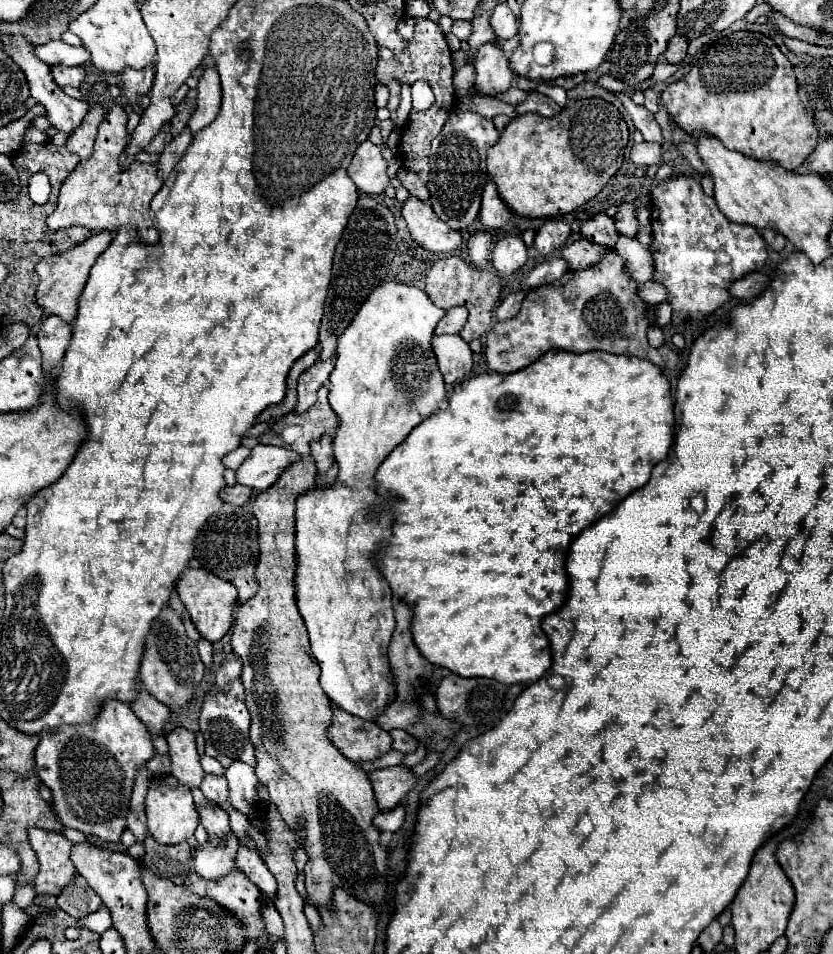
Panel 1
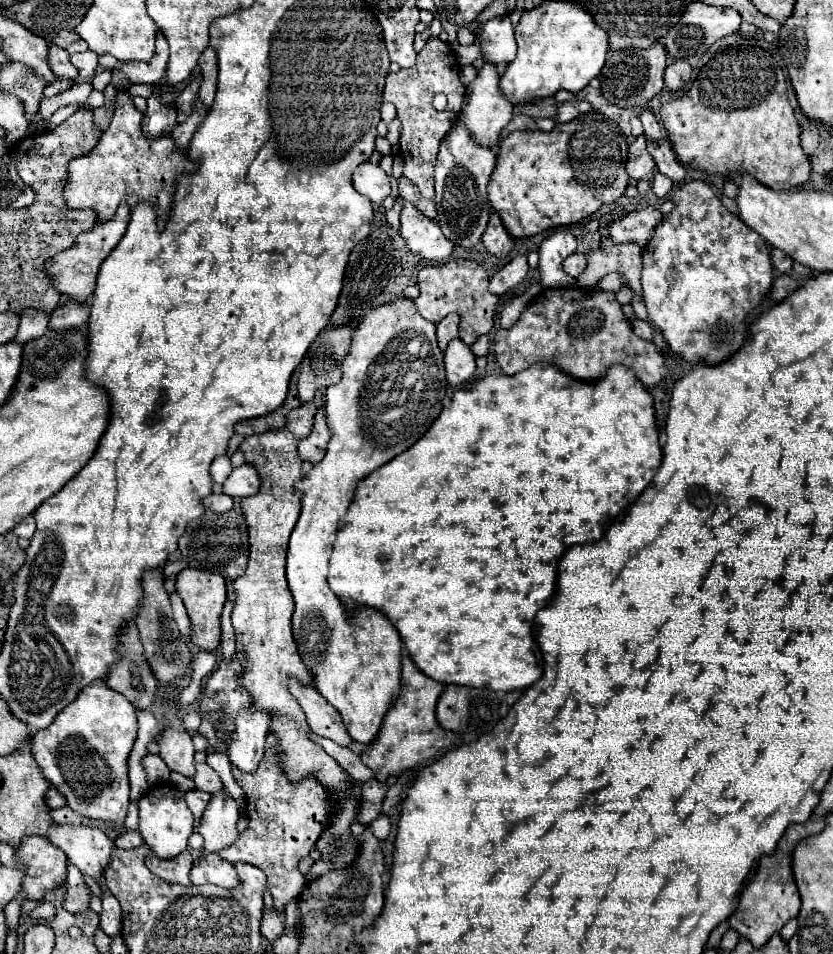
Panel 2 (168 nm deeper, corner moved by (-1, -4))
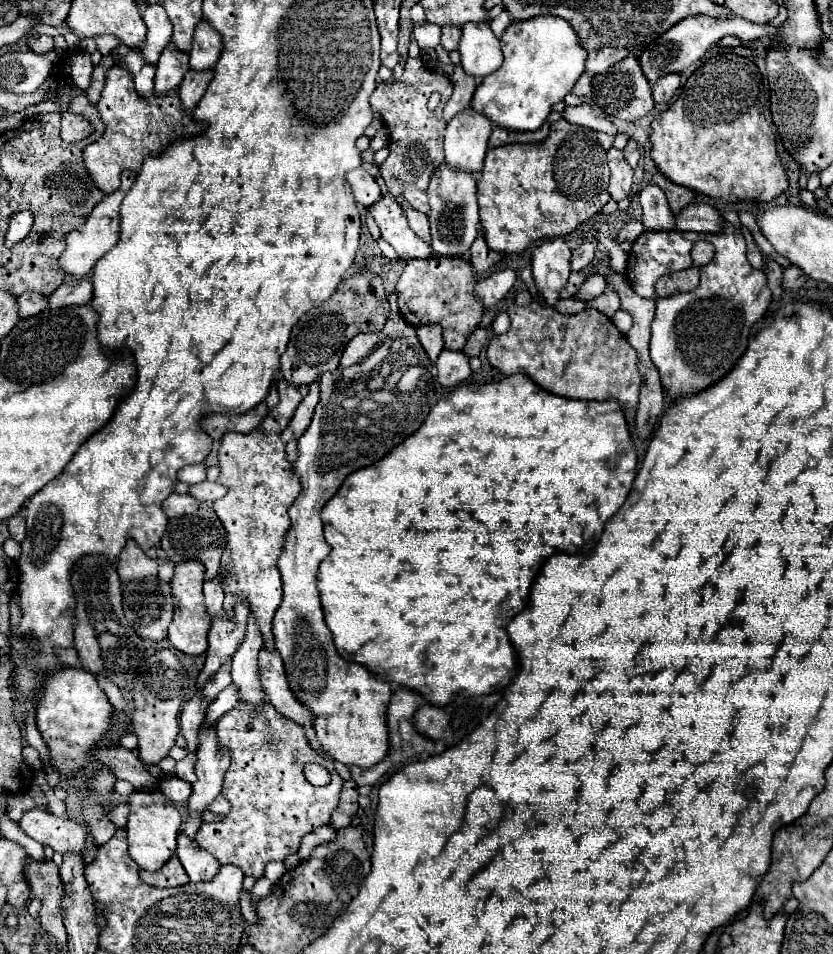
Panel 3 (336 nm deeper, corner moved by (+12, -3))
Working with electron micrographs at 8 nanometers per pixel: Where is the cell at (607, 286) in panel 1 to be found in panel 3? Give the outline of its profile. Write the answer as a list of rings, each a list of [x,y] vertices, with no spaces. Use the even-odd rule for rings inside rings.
[[[532,300],[528,306],[510,306],[508,316],[512,320],[510,330],[502,336],[492,336],[486,358],[488,362],[498,368],[502,374],[516,374],[522,372],[532,378],[540,388],[574,400],[606,400],[616,396],[622,406],[636,406],[640,394],[640,372],[638,372],[638,358],[636,350],[628,344],[626,336],[618,332],[610,318],[606,318],[596,308],[586,308],[580,314],[562,314],[548,304]]]

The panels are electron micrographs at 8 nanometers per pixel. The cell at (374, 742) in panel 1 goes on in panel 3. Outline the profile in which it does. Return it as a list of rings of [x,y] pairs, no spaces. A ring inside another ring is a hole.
[[[260,650],[258,668],[260,668],[262,686],[264,686],[266,694],[268,694],[270,704],[282,716],[286,716],[292,722],[300,724],[302,728],[310,730],[314,714],[292,694],[292,690],[288,686],[288,678],[286,678],[286,672],[284,672],[280,654],[278,652],[268,652],[268,650]]]

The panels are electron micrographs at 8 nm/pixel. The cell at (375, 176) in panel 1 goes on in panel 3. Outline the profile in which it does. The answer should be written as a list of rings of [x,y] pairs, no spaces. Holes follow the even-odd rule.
[[[362,168],[350,170],[346,174],[346,180],[350,182],[350,186],[354,190],[354,198],[358,204],[368,208],[380,198],[380,186],[376,184],[376,180],[366,170],[362,170]]]

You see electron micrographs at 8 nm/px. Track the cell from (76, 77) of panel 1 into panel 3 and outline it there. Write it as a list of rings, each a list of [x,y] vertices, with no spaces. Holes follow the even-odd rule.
[[[30,36],[28,48],[34,54],[48,54],[54,50],[54,40],[52,40],[52,36]]]

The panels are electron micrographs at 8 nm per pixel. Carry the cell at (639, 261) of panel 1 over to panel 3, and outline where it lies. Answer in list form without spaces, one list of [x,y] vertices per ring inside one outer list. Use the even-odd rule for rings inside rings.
[[[570,296],[570,298],[562,300],[560,304],[556,304],[556,310],[562,312],[562,314],[578,314],[584,308],[586,308],[586,302],[580,300],[580,298],[576,298],[576,296]]]

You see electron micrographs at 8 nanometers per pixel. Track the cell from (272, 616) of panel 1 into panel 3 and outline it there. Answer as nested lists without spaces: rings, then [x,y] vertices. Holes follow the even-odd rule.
[[[284,380],[278,382],[278,392],[280,402],[268,412],[268,416],[256,430],[246,436],[228,432],[222,438],[222,446],[218,452],[218,482],[224,482],[224,486],[228,486],[228,494],[214,502],[214,512],[222,520],[228,534],[226,554],[222,556],[220,564],[220,578],[226,594],[226,614],[234,614],[236,602],[248,602],[250,614],[254,616],[258,630],[262,632],[264,650],[270,652],[274,650],[272,618],[274,610],[282,602],[282,580],[276,562],[284,544],[284,534],[290,526],[288,508],[294,504],[296,496],[302,490],[298,478],[290,474],[290,464],[286,460],[280,434],[290,424],[304,396],[296,386],[290,386]]]

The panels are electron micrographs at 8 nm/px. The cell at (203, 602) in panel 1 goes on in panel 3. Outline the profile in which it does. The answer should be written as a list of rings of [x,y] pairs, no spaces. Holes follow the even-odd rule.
[[[184,562],[174,568],[174,578],[170,582],[172,586],[172,598],[174,598],[174,618],[168,628],[168,640],[174,648],[182,650],[184,654],[204,654],[208,648],[206,634],[210,630],[210,622],[206,616],[204,596],[202,596],[202,582],[204,582],[204,566],[200,562]]]

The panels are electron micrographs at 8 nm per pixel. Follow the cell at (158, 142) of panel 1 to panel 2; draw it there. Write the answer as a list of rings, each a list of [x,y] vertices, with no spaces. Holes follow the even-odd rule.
[[[157,93],[147,97],[147,113],[143,119],[143,133],[147,139],[155,139],[177,125],[177,113],[173,105],[161,101]]]

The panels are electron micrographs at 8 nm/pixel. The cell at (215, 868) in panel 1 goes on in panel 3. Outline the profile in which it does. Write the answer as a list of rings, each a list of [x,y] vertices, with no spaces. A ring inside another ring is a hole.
[[[198,734],[198,764],[196,782],[192,784],[192,796],[188,800],[188,814],[202,814],[222,794],[224,774],[230,766],[228,750],[220,748],[216,734]]]

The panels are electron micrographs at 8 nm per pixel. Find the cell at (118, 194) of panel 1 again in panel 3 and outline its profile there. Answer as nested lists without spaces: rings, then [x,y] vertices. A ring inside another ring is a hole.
[[[112,66],[106,74],[106,86],[96,108],[104,122],[104,134],[100,140],[86,146],[82,156],[92,182],[106,196],[120,186],[120,174],[124,170],[136,174],[146,158],[162,154],[178,140],[188,140],[204,132],[204,124],[194,124],[192,116],[184,118],[184,114],[180,114],[180,98],[176,90],[170,90],[162,98],[152,96],[152,100],[142,100],[132,86],[132,76],[120,66]]]

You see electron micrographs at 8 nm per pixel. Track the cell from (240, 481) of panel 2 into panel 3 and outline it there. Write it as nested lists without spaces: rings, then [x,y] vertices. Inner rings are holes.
[[[200,482],[200,484],[194,484],[190,488],[190,494],[194,498],[200,498],[200,502],[214,502],[218,498],[224,498],[228,492],[226,486],[222,486],[220,482]]]

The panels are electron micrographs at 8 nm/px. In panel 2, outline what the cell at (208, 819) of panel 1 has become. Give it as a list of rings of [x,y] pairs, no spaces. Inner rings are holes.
[[[187,791],[185,793],[185,801],[187,801],[187,805],[189,805],[189,809],[191,809],[191,813],[193,813],[193,817],[197,821],[201,819],[201,815],[203,815],[209,799],[211,799],[211,795],[203,793],[203,791]]]

